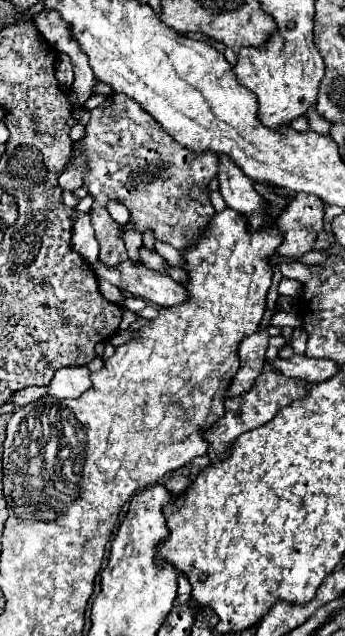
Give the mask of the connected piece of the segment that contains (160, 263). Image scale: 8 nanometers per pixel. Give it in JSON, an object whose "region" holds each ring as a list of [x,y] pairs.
{"region":[[[140,249],[140,259],[142,259],[142,263],[148,267],[148,269],[152,269],[152,271],[156,271],[156,273],[162,273],[162,275],[168,275],[168,271],[166,271],[166,261],[156,253],[156,251],[148,251],[148,249]]]}

